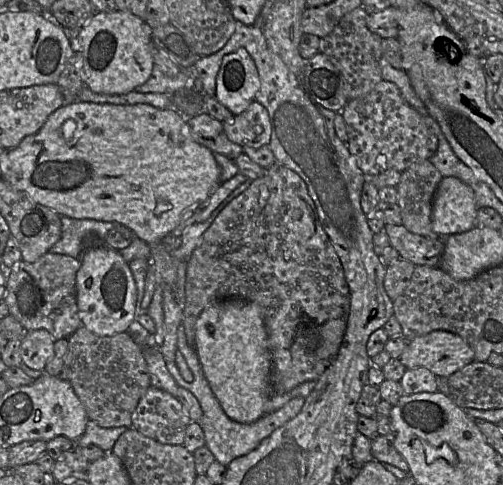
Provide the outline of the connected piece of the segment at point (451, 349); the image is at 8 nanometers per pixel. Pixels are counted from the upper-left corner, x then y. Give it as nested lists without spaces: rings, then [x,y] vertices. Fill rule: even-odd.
[[[436,330],[408,340],[399,360],[407,369],[424,367],[436,377],[447,377],[473,362],[474,351],[459,335],[449,331]]]

